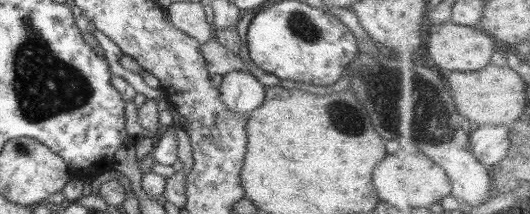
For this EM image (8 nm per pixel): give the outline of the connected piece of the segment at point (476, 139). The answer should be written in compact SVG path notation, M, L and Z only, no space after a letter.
M485 124L472 133L472 144L478 161L486 167L499 164L512 150L510 125Z

